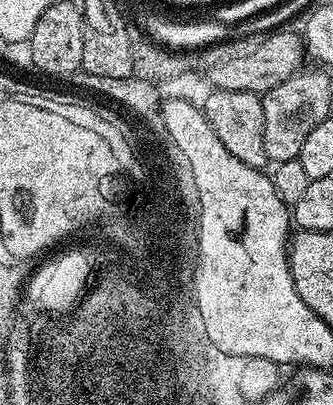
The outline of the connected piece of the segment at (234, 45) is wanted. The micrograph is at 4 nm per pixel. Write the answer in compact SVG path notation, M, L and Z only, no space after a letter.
M274 31L268 35L239 37L217 42L205 49L203 66L207 69L207 77L219 81L225 91L245 91L247 93L264 94L277 83L289 79L304 68L305 45L300 34Z

